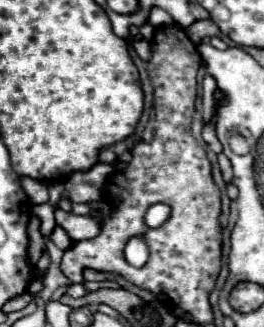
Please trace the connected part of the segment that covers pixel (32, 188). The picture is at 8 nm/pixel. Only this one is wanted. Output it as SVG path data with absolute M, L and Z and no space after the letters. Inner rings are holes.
M21 177L21 185L27 191L27 195L31 197L33 203L47 203L49 201L49 191L43 183L29 179L29 177Z

